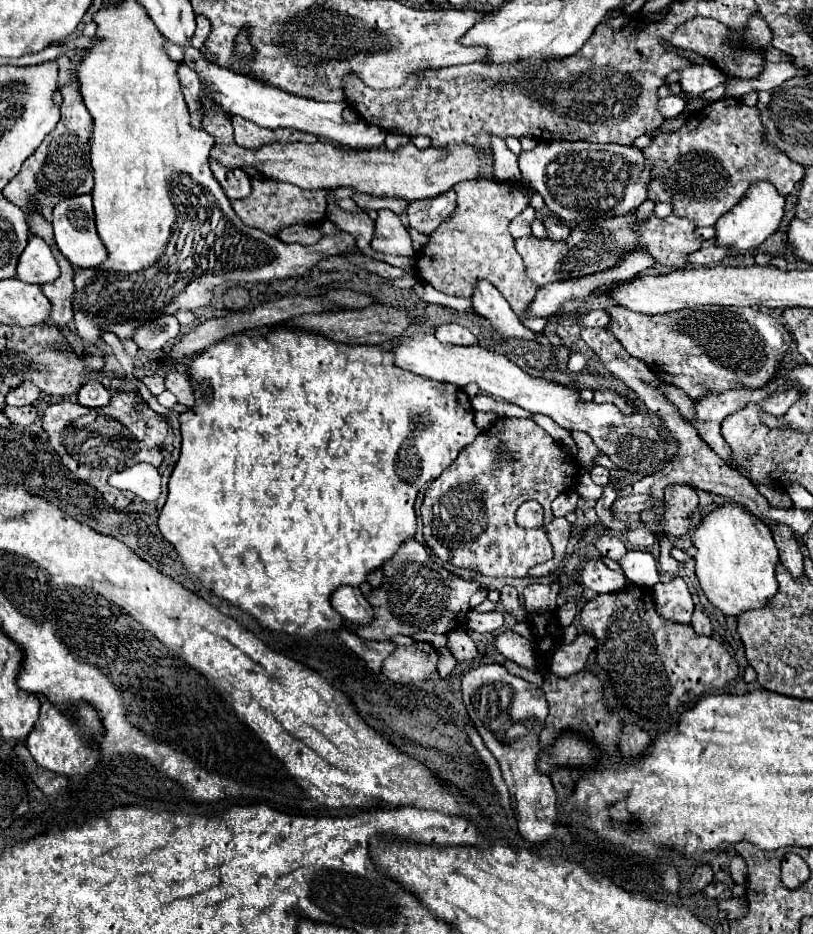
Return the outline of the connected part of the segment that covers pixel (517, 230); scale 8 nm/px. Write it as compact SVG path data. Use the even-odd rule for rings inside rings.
M527 207L521 215L517 215L513 221L511 221L511 225L509 225L509 231L511 231L511 235L515 237L515 239L519 239L519 237L529 237L531 235L531 223L535 221L535 209L533 207Z

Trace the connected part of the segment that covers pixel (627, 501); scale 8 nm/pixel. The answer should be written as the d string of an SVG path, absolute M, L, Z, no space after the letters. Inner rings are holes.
M629 495L613 503L613 513L641 513L651 505L655 505L655 499L651 495Z

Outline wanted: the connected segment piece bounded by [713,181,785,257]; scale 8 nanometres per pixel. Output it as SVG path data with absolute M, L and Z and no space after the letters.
M757 181L747 191L747 197L739 205L735 205L729 213L719 217L717 225L713 225L715 227L715 245L729 249L731 251L729 257L745 255L749 249L759 247L767 237L771 237L779 229L779 223L783 217L783 207L785 207L785 197L781 197L771 183Z

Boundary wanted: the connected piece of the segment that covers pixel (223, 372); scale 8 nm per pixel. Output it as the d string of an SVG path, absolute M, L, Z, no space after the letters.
M277 327L273 329L267 337L245 337L245 335L235 335L235 337L229 337L229 339L223 339L219 343L215 343L213 347L205 349L205 353L201 353L199 357L195 359L185 359L183 361L185 367L187 367L187 373L193 377L193 389L195 389L195 407L187 413L181 413L181 435L183 435L183 445L181 445L181 457L171 473L171 479L169 479L169 497L167 497L167 503L157 519L157 525L159 525L159 531L161 535L175 547L181 563L185 565L187 573L195 575L205 589L213 591L217 597L233 603L235 607L239 607L241 611L249 613L251 617L255 617L259 621L261 627L267 627L271 631L285 631L289 635L301 635L301 637L307 637L307 635L317 635L321 631L333 631L333 629L341 629L343 627L343 619L339 617L339 613L333 609L331 605L331 595L335 589L343 587L343 585L351 585L351 587L359 587L361 583L367 581L367 575L373 573L375 569L381 569L381 565L389 559L393 559L397 555L397 549L401 549L401 545L415 537L415 531L417 531L417 515L415 515L415 499L417 499L417 493L419 489L429 483L431 479L435 479L441 471L445 471L453 459L459 455L459 451L467 445L471 445L477 437L479 437L479 429L473 421L473 407L471 407L471 401L469 397L457 387L457 385L449 385L449 383L439 383L439 381L433 381L433 379L425 379L425 377L419 377L419 375L413 375L409 371L403 371L395 365L393 361L393 353L385 353L381 347L377 345L339 345L339 343L333 343L325 337L317 337L317 335L311 335L311 333L301 333L301 331L295 331L295 329L283 329L283 327Z

